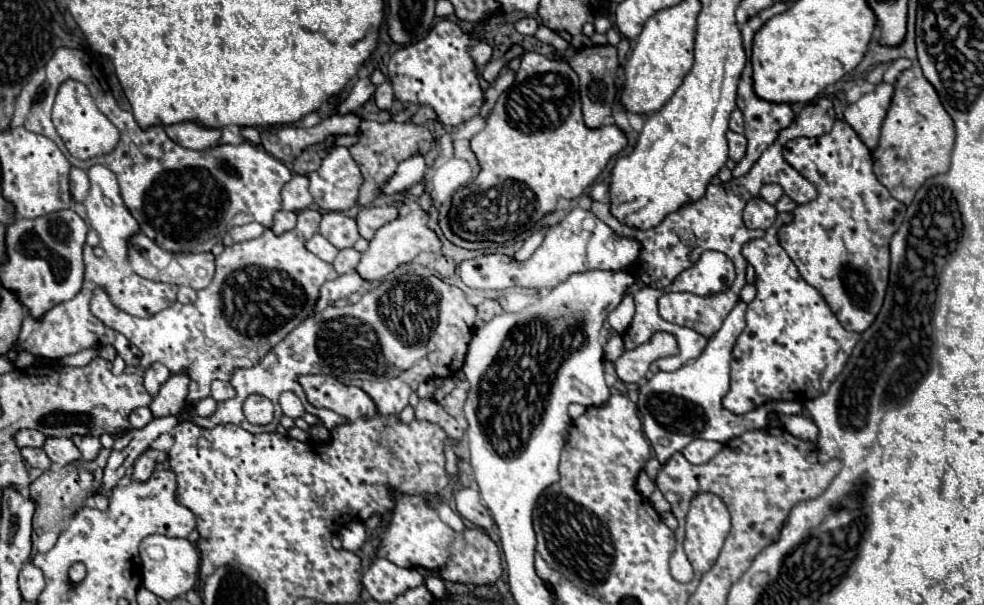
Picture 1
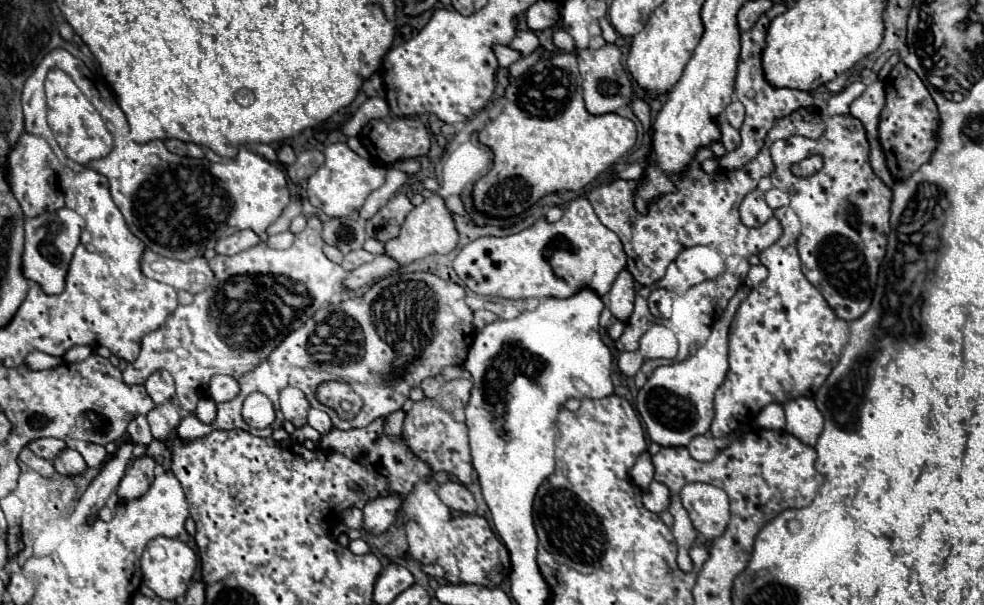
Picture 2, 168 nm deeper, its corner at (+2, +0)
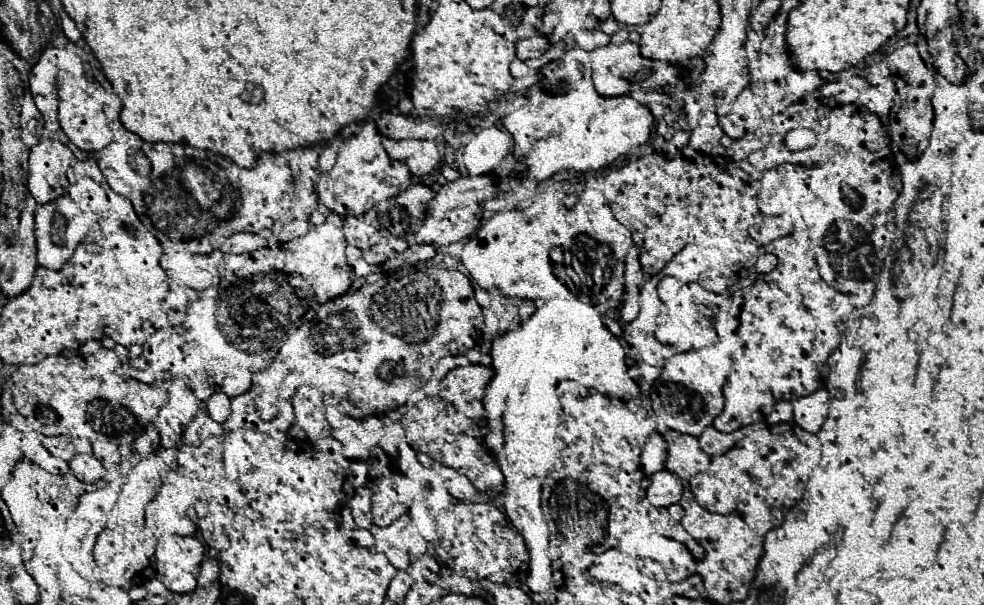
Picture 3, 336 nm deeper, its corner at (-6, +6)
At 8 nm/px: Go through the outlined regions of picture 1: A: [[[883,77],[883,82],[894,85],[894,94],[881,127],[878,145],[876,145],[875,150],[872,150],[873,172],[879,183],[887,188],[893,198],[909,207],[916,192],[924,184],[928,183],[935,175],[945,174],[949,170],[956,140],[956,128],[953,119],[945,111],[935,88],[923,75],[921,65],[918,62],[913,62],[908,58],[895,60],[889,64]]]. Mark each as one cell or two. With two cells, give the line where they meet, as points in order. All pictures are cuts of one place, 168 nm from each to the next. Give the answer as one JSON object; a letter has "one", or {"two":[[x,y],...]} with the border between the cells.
{"A":{"two":[[913,62],[896,79],[894,84]]}}

